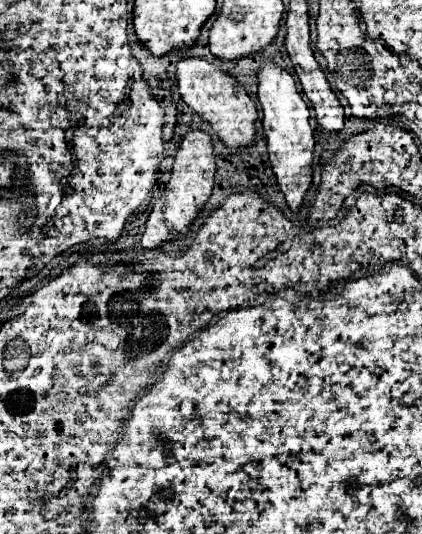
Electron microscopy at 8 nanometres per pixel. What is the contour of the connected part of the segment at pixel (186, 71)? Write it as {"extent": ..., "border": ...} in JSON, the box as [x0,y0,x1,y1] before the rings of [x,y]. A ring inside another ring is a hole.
{"extent":[176,57,256,147],"border":[[[182,57],[176,63],[176,79],[178,79],[178,91],[184,103],[192,111],[196,111],[204,121],[210,121],[218,137],[228,147],[240,147],[250,145],[254,139],[254,121],[256,121],[256,105],[246,93],[246,89],[232,77],[230,73],[222,71],[214,63],[202,59],[202,57]]]}

